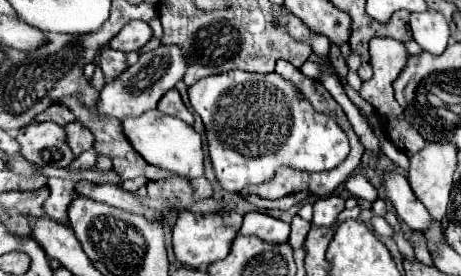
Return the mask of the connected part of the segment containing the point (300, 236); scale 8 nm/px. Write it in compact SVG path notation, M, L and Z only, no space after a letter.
M295 216L295 218L293 218L293 222L291 222L291 236L289 236L289 244L291 244L293 248L299 248L299 246L303 244L303 240L305 240L305 236L307 236L309 228L311 228L311 224L309 224L307 220L303 220L303 218Z

